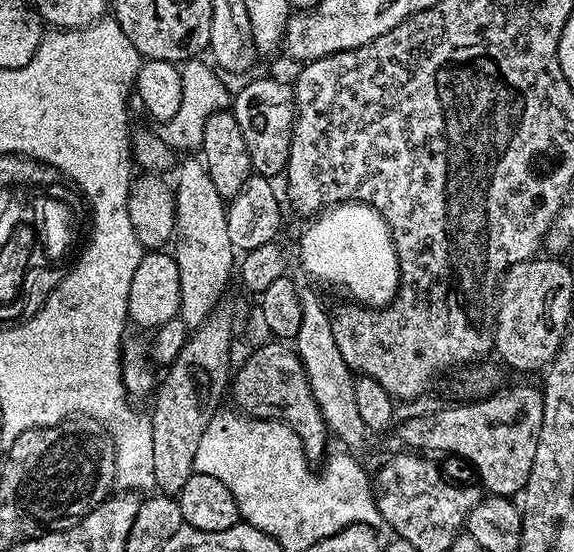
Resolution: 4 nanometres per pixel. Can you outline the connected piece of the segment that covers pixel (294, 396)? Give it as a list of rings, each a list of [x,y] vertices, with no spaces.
[[[267,341],[255,348],[256,351],[240,365],[239,372],[238,367],[234,372],[233,382],[229,387],[230,398],[231,395],[235,398],[235,403],[239,406],[236,408],[248,417],[281,419],[288,423],[297,433],[297,437],[301,437],[301,445],[308,460],[322,460],[323,450],[327,447],[327,439],[329,440],[329,430],[311,392],[303,362],[290,346],[279,341]]]

